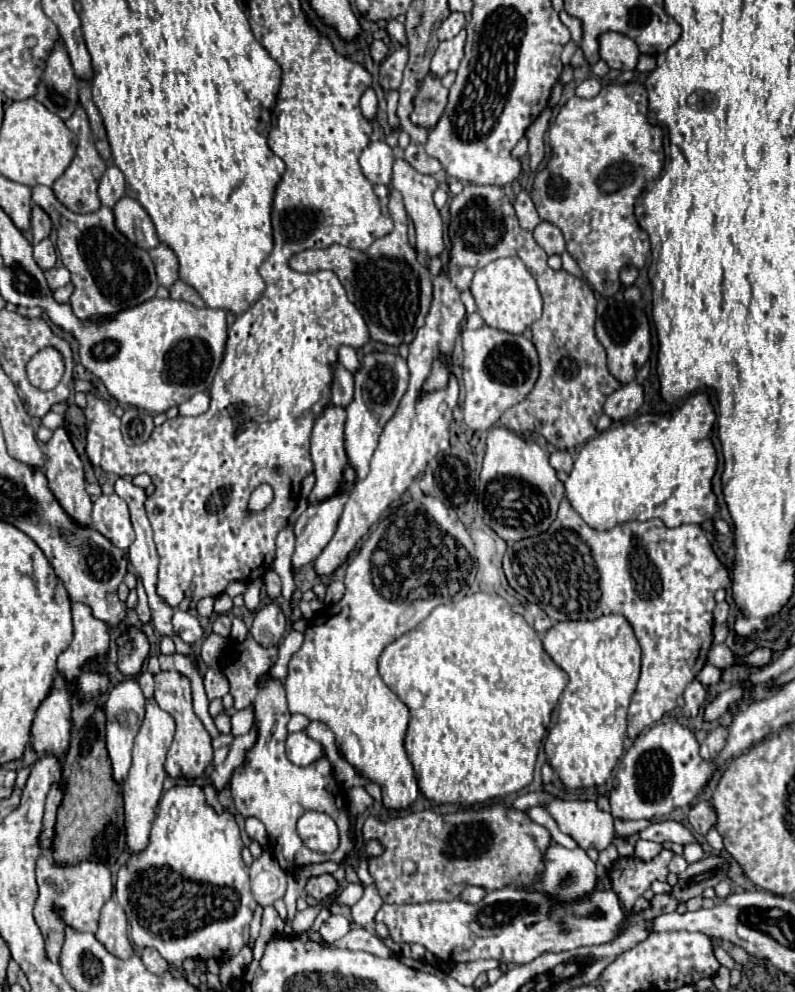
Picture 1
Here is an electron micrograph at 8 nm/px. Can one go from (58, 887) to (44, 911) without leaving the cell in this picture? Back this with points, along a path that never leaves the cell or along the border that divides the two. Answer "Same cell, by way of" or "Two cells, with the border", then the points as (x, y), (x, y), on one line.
Same cell, by way of (47, 906)

